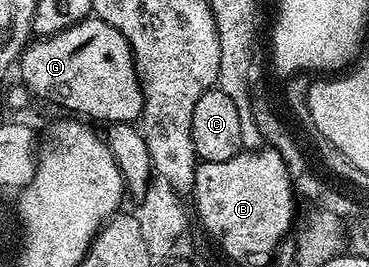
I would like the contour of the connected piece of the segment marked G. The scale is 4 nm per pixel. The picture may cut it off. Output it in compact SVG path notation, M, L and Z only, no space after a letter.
M87 18L68 30L27 43L20 57L21 68L21 83L33 95L35 92L40 99L67 108L70 111L67 113L91 121L106 120L107 125L133 125L141 117L142 84L138 80L134 55L124 34L108 26L108 22Z

